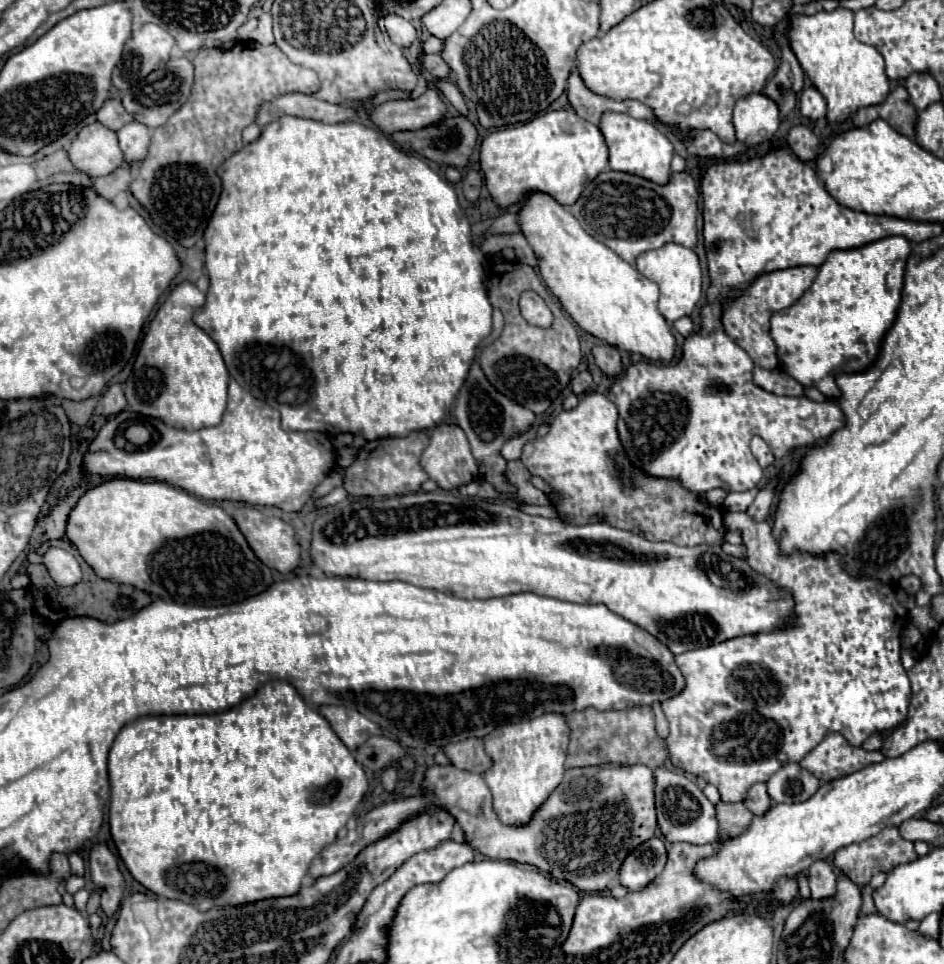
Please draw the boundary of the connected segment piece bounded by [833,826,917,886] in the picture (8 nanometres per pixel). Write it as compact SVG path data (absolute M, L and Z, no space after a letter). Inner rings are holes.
M887 826L877 836L867 838L867 840L857 842L857 844L851 844L851 846L845 846L833 854L833 866L841 874L845 874L851 882L855 882L857 886L869 884L871 876L877 872L891 872L899 864L907 864L913 860L917 860L917 852L913 848L913 842L905 840L899 834L899 826Z

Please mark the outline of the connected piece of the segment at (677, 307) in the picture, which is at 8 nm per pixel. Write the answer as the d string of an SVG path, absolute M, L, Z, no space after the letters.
M665 244L659 250L649 250L641 254L637 258L637 270L659 286L659 312L665 316L667 322L675 322L683 316L689 316L703 296L703 274L699 258L691 248L685 248L681 244Z

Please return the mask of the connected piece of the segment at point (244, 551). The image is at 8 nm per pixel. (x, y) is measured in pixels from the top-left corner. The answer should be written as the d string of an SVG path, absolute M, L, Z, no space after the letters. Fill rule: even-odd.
M111 478L95 488L89 488L69 512L67 538L77 546L83 560L95 570L99 578L129 584L149 592L151 596L159 596L177 604L233 604L261 594L273 582L271 568L267 568L253 554L229 514L225 514L215 504L187 494L181 488L169 486L167 482Z

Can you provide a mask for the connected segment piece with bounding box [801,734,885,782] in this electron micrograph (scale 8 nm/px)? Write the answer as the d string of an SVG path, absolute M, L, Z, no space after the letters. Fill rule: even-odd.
M829 734L817 748L813 748L803 760L801 766L811 770L815 778L831 782L839 776L853 774L869 764L881 762L885 756L881 752L865 752L863 748L849 746L841 734Z

